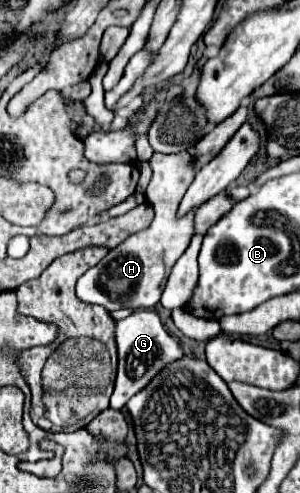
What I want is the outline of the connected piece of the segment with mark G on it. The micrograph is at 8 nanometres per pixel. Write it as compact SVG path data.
M134 310L128 318L120 320L116 324L116 344L118 344L118 376L110 406L118 410L122 410L136 392L146 388L150 380L156 374L160 374L160 370L164 370L166 364L182 358L180 344L166 332L158 312L154 310Z

